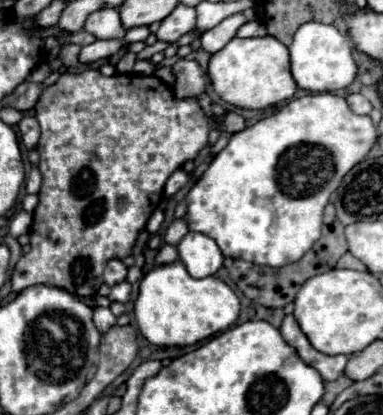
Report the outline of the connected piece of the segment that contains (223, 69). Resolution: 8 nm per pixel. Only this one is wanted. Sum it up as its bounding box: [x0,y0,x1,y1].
[208,36,296,110]

